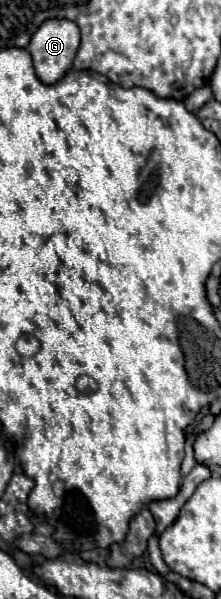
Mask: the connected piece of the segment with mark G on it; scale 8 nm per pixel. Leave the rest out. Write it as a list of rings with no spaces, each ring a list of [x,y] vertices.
[[[49,19],[35,31],[27,51],[33,57],[33,67],[35,67],[37,77],[41,79],[41,83],[53,85],[53,83],[61,81],[71,71],[79,43],[81,43],[79,27],[73,21],[67,21],[67,19]]]

